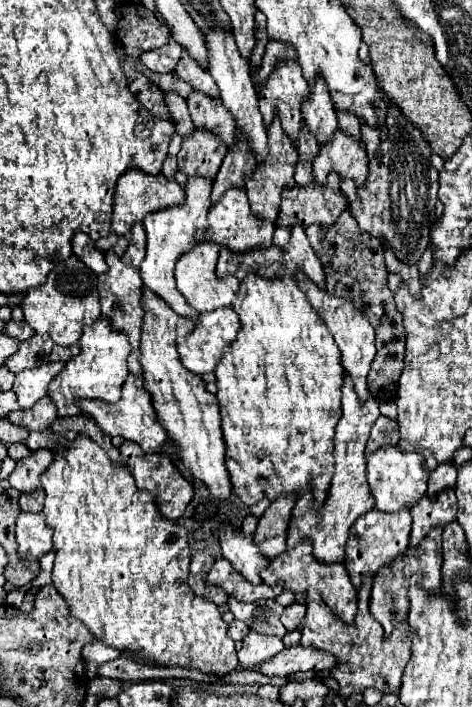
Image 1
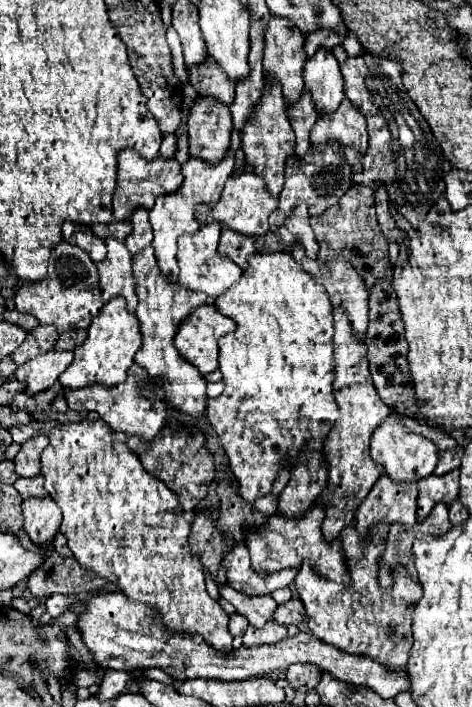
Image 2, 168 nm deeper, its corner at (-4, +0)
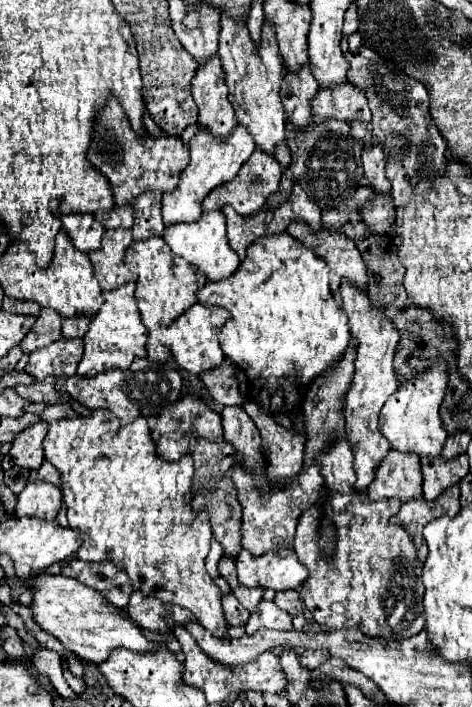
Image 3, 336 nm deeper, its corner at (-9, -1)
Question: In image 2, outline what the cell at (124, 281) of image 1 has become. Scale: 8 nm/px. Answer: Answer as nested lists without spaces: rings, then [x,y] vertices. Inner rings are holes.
[[[113,237],[105,239],[107,257],[97,263],[99,269],[99,287],[103,301],[109,303],[113,297],[125,297],[127,309],[135,315],[137,295],[135,295],[135,279],[133,279],[133,257],[125,249],[125,245]]]

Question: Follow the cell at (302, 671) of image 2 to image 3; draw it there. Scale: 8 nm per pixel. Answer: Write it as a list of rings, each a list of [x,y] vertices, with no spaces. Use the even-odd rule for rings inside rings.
[[[304,650],[300,654],[300,662],[302,666],[306,666],[308,670],[316,670],[322,662],[326,662],[330,658],[328,652],[322,652],[322,650]]]

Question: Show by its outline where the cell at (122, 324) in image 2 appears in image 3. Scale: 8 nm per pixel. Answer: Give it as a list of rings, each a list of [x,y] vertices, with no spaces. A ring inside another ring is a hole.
[[[134,282],[116,288],[114,292],[104,292],[104,304],[98,310],[98,316],[90,322],[90,328],[84,336],[84,356],[78,364],[78,376],[92,378],[104,370],[120,368],[126,370],[134,358],[146,356],[148,330],[144,328],[134,298]]]

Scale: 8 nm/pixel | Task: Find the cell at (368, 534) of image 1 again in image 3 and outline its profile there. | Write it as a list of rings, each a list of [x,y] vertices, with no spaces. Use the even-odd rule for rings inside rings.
[[[390,448],[378,466],[378,472],[374,472],[368,496],[370,500],[400,498],[402,502],[422,496],[420,458],[406,456],[406,452],[394,452],[394,448]]]

